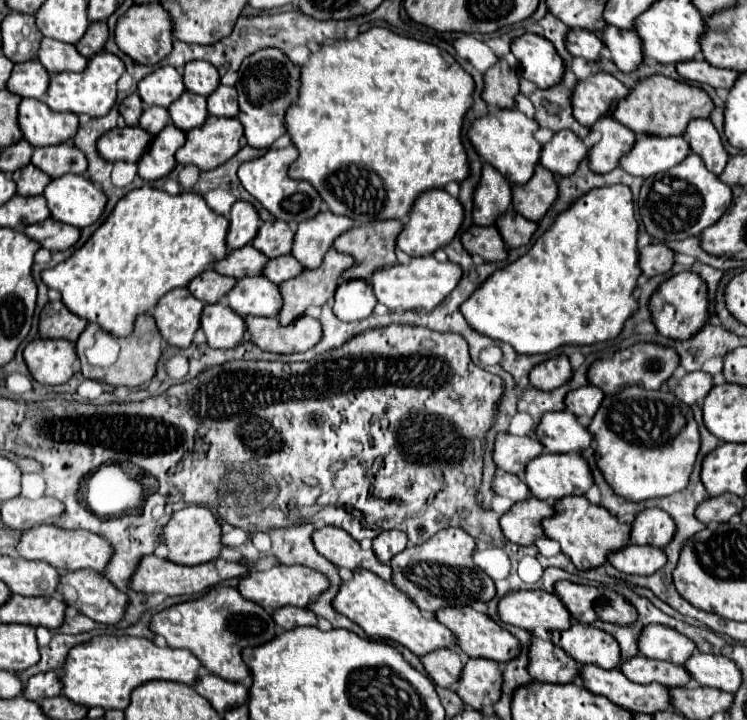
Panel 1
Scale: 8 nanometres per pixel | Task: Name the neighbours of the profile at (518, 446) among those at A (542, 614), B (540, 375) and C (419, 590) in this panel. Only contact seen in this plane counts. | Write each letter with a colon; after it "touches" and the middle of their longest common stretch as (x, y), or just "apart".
A: apart
B: apart
C: apart

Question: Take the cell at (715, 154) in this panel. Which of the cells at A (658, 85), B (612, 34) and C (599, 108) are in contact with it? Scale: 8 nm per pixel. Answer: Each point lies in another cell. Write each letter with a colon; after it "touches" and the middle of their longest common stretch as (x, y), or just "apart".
A: touches (692, 121)
B: apart
C: apart

